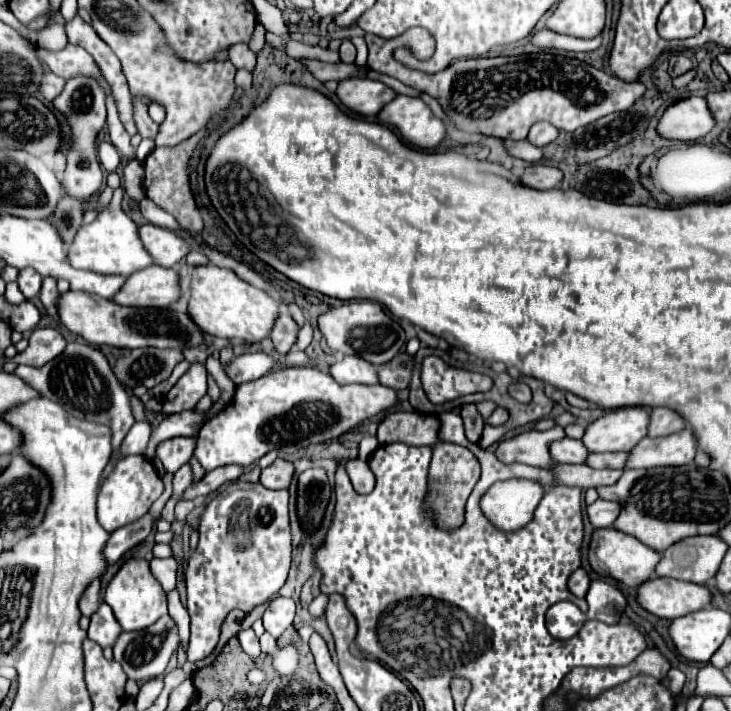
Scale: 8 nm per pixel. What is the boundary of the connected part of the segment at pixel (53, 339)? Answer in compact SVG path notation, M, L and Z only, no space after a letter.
M36 328L30 334L30 344L24 352L16 354L16 364L30 364L30 366L44 366L46 362L54 360L66 348L66 338L54 328Z

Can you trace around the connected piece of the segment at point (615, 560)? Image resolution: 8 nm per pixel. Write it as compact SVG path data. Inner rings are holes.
M600 528L592 532L590 548L588 548L588 562L590 562L590 568L600 576L610 576L630 588L638 588L644 580L656 576L654 566L658 564L658 560L660 560L658 552L654 552L652 548L644 546L634 536L628 536L616 528Z

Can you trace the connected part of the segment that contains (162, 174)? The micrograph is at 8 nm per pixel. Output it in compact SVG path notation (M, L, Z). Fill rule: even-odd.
M200 130L176 146L156 146L144 160L144 168L146 168L144 186L146 186L148 198L152 198L160 208L170 212L182 224L184 230L196 230L196 232L202 232L202 216L200 216L198 204L194 200L192 188L190 188L188 164L190 164L196 144L204 138L204 132L206 130Z

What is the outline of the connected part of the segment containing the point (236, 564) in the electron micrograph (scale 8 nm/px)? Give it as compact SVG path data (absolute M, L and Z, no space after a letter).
M232 482L228 488L206 506L200 516L200 540L196 550L188 558L185 582L187 591L187 610L190 612L190 644L188 656L192 662L206 658L218 644L220 624L226 614L234 608L250 612L258 604L274 596L286 582L290 570L292 536L290 536L290 516L288 516L288 490L268 490L262 484L252 482Z

